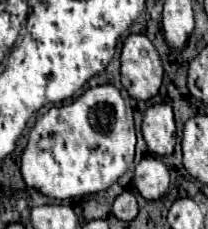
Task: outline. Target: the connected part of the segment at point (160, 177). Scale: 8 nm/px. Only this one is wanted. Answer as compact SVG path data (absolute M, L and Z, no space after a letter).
M143 158L135 170L135 188L145 200L159 200L169 190L167 166L155 158Z

